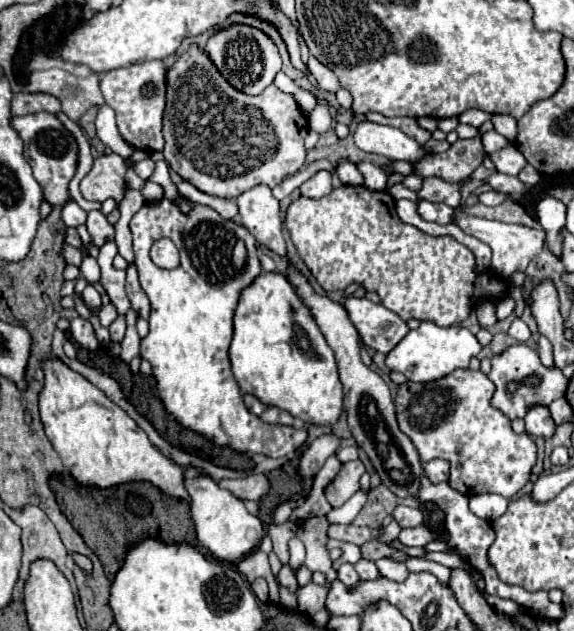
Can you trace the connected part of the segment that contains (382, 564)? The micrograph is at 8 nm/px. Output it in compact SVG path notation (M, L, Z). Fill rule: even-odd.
M383 558L383 560L377 560L375 564L377 564L377 568L379 568L381 576L385 576L385 578L389 578L389 580L403 582L403 580L409 576L407 566L405 566L405 564L401 564L401 562L393 562L393 560Z

